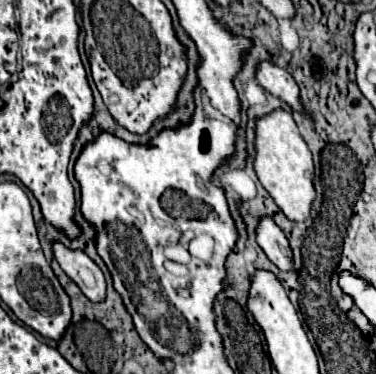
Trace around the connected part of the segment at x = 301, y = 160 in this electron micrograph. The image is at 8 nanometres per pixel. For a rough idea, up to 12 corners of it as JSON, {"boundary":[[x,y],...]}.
{"boundary":[[292,114],[256,120],[254,170],[290,220],[314,200],[312,154]]}

